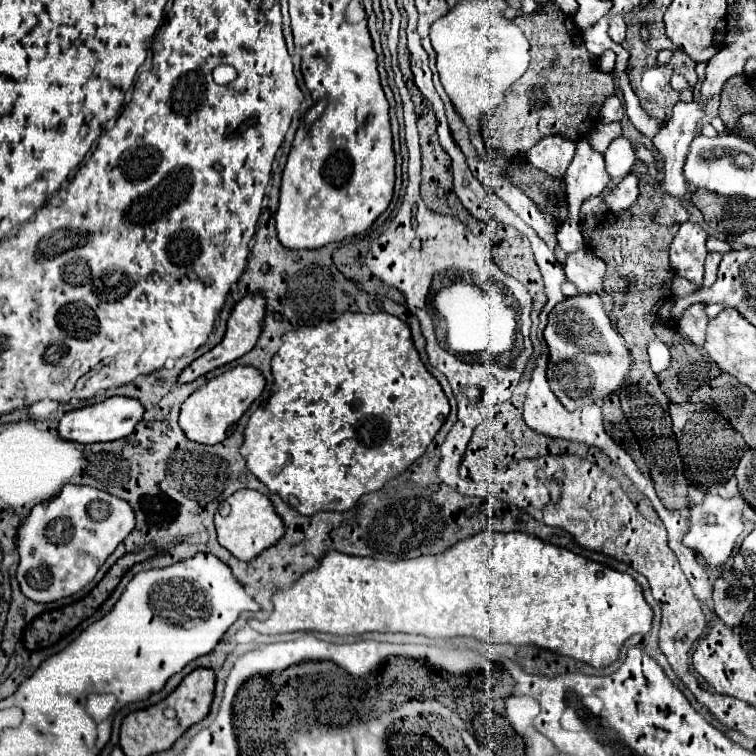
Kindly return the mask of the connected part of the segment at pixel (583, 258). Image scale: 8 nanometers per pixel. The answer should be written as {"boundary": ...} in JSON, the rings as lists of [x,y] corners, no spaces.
{"boundary":[[[587,248],[569,254],[563,262],[563,272],[565,278],[573,282],[579,292],[597,292],[605,296],[603,292],[605,264],[597,256],[593,256]]]}

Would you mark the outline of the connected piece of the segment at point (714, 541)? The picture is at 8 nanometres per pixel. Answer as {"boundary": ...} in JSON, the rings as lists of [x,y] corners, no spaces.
{"boundary":[[[707,494],[705,500],[697,506],[693,506],[689,510],[689,532],[683,538],[683,544],[689,546],[691,550],[695,550],[697,554],[703,556],[703,560],[709,566],[721,566],[727,562],[727,558],[731,556],[737,538],[743,532],[743,520],[741,520],[741,512],[743,506],[747,502],[743,498],[721,498],[715,494]]]}

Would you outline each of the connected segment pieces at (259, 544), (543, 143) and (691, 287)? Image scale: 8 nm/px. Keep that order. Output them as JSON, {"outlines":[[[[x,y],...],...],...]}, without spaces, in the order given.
{"outlines":[[[[239,490],[231,494],[225,502],[229,504],[229,514],[223,516],[217,512],[215,526],[217,526],[219,544],[227,548],[235,558],[249,562],[257,558],[263,550],[277,544],[277,540],[281,540],[281,534],[285,534],[283,520],[277,516],[271,500],[265,494],[255,490]]],[[[543,136],[539,144],[535,144],[527,152],[527,160],[549,176],[563,178],[567,166],[571,164],[575,154],[575,140],[563,136]]],[[[675,276],[672,281],[671,291],[673,295],[684,297],[696,290],[696,286],[687,279]]]]}

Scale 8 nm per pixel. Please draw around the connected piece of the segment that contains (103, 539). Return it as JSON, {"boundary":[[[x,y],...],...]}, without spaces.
{"boundary":[[[65,484],[59,496],[37,504],[19,530],[17,580],[33,602],[55,602],[87,586],[103,562],[135,528],[135,514],[127,500],[91,486]]]}

